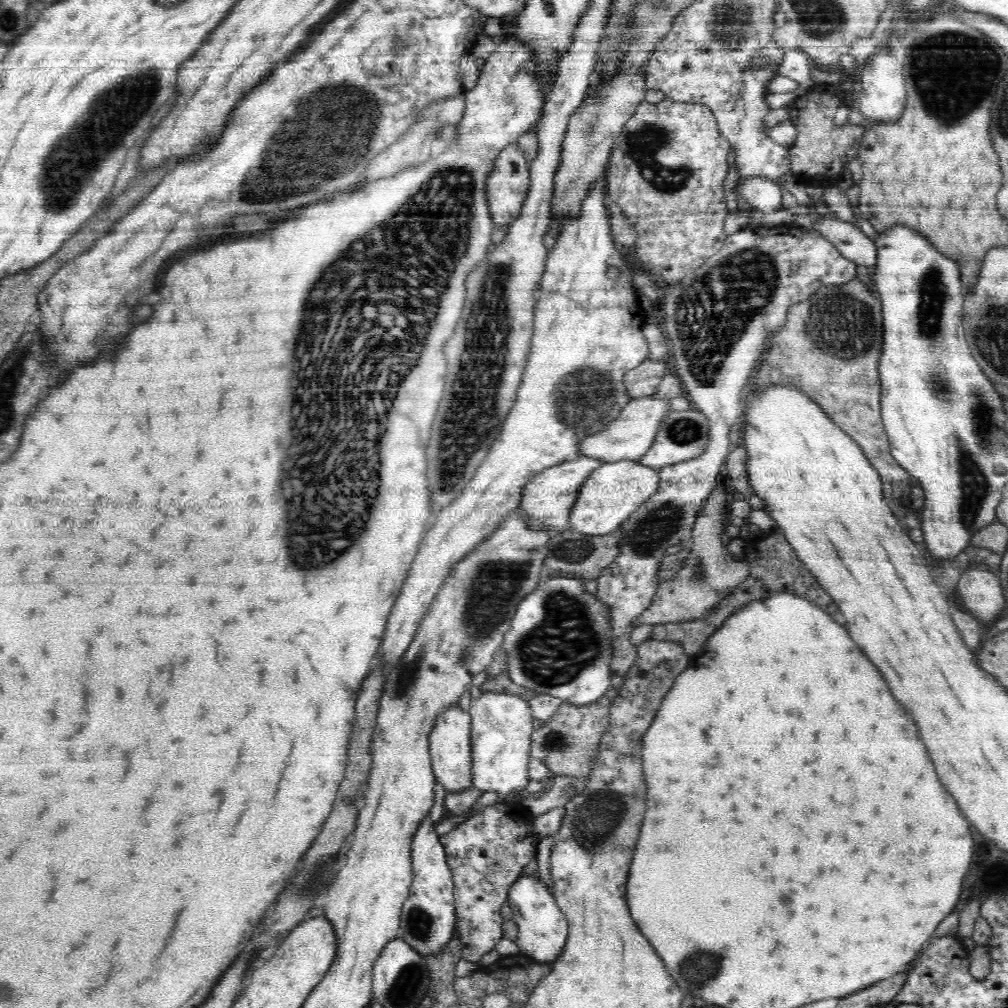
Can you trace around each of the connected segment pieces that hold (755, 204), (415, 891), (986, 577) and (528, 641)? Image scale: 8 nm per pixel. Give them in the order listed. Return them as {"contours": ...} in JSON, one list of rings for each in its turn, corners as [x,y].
{"contours":[[[[755,176],[744,179],[737,186],[737,194],[752,208],[763,213],[784,209],[783,192],[779,184],[768,177]]],[[[429,817],[424,818],[414,834],[411,852],[414,878],[409,888],[410,894],[402,906],[399,924],[401,940],[412,946],[424,960],[443,952],[453,938],[456,924],[455,886],[443,844],[440,844],[439,836],[433,829],[435,825],[436,822],[429,821]]],[[[969,562],[968,568],[960,575],[957,587],[962,602],[983,627],[989,626],[1002,612],[1006,599],[992,570]]],[[[554,573],[548,580],[532,590],[516,608],[508,636],[504,636],[502,650],[506,656],[509,679],[535,694],[548,694],[576,706],[584,706],[602,698],[611,688],[610,669],[612,660],[613,634],[608,607],[594,594],[586,591],[584,581],[572,575]]]]}

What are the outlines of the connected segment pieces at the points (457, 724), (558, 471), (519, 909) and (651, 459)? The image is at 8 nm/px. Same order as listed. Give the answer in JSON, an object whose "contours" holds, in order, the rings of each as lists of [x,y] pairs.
{"contours":[[[[458,703],[440,712],[429,738],[431,763],[435,780],[444,786],[447,793],[462,792],[472,786],[471,716]]],[[[581,456],[577,460],[563,462],[557,466],[545,469],[532,477],[530,483],[523,489],[520,504],[515,510],[521,514],[534,529],[548,529],[550,532],[569,530],[569,519],[572,506],[576,502],[585,480],[606,462],[588,456]]],[[[520,874],[507,894],[508,906],[518,928],[518,947],[522,954],[540,963],[552,963],[564,952],[569,936],[566,915],[560,910],[555,897],[536,874]]],[[[693,407],[685,411],[672,410],[668,412],[668,416],[662,420],[662,424],[659,427],[660,430],[656,432],[654,444],[639,459],[639,464],[643,466],[660,470],[679,464],[679,462],[696,459],[708,448],[708,442],[710,442],[708,419],[702,412]]]]}

